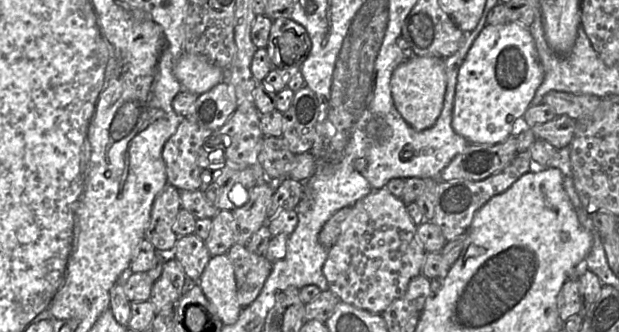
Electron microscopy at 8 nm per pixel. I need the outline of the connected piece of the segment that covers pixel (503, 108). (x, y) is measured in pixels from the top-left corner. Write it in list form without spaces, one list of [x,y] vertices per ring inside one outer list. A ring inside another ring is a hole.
[[[514,22],[486,25],[469,49],[457,76],[452,128],[472,145],[494,145],[515,134],[544,79],[534,39],[527,27]]]

